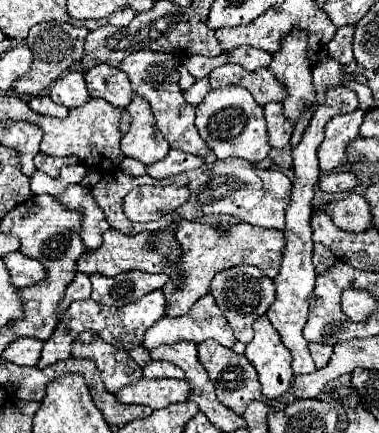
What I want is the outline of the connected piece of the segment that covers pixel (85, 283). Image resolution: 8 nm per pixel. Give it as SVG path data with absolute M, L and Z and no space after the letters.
M76 273L76 277L74 277L74 281L68 285L68 289L66 289L66 295L64 295L64 299L60 301L60 305L58 305L58 321L62 321L62 317L64 317L64 313L66 313L66 309L70 307L70 303L74 301L74 299L88 299L90 297L90 279L86 277L86 275L82 275L82 273Z

